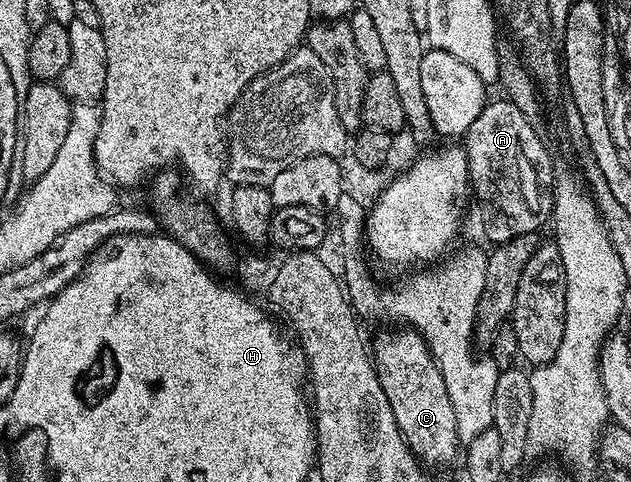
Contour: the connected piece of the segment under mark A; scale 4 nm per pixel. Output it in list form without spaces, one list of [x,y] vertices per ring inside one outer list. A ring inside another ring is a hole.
[[[506,99],[488,100],[487,106],[469,123],[467,132],[461,138],[461,147],[467,156],[467,179],[470,192],[479,200],[483,217],[487,222],[483,229],[491,243],[517,239],[517,235],[539,233],[542,225],[551,220],[551,208],[555,202],[555,178],[557,170],[551,166],[551,157],[534,129],[532,118],[526,117],[512,101]]]

